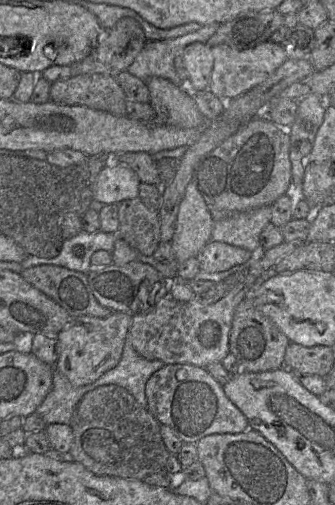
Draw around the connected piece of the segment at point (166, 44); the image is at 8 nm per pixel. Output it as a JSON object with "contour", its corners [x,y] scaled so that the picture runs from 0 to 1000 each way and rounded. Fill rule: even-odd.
{"contour":[[[621,48],[534,73],[442,81],[379,141],[430,160],[472,150],[540,168],[543,158],[528,147],[519,117],[543,109],[558,89],[576,83],[618,83],[654,50]]]}

